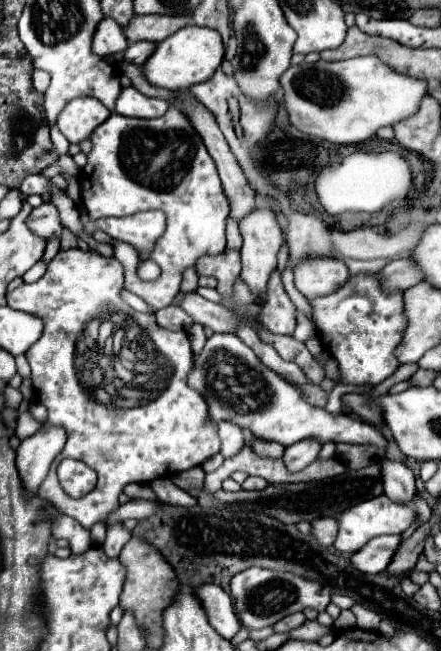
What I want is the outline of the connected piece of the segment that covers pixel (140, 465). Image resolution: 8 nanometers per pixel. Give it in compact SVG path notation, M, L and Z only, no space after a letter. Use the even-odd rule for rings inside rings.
M63 250L59 252L43 278L33 284L21 284L9 294L9 306L13 310L31 312L43 320L41 338L25 352L27 362L31 366L31 380L35 388L37 400L47 408L45 426L63 426L67 432L67 442L63 450L53 460L45 482L39 488L39 496L49 500L61 514L67 514L83 528L91 528L97 522L107 520L107 516L119 506L119 494L129 482L149 484L155 478L165 474L175 474L189 470L193 466L203 464L207 458L215 456L221 448L217 426L209 424L207 404L199 392L187 386L187 374L193 366L193 352L185 332L171 332L161 328L155 322L155 316L133 312L121 298L121 290L125 288L123 266L115 258L101 256L97 252L85 250ZM109 312L121 314L123 330L111 334L111 340L93 340L89 334L83 334L91 320L99 320ZM63 458L75 458L93 468L99 476L97 486L81 496L67 496L59 482L55 482L55 468Z

